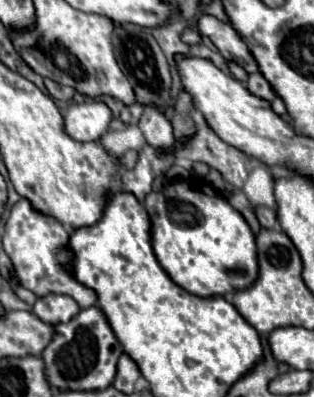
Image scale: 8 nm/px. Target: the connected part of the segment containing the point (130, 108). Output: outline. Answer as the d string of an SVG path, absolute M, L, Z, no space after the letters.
M141 103L127 105L127 107L123 107L123 111L121 111L121 121L123 121L123 123L129 123L129 125L137 125L137 121L139 121L139 117L141 117L141 111L143 111Z

